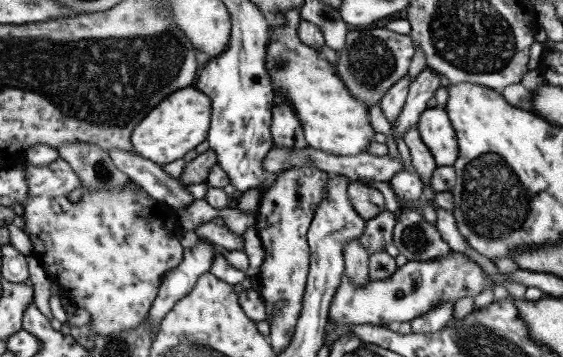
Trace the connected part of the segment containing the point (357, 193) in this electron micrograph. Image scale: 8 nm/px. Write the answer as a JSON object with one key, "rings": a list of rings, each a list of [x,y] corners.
{"rings":[[[351,182],[347,189],[347,198],[353,209],[366,221],[377,217],[386,210],[385,200],[381,191],[372,189],[364,182]]]}

